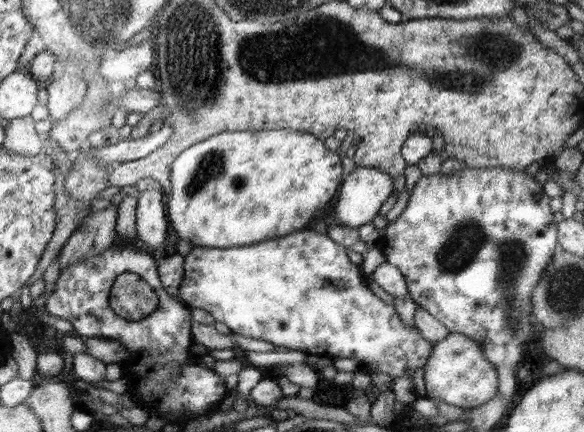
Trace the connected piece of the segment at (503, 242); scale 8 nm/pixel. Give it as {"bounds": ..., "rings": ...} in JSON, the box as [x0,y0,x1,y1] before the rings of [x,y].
{"bounds":[379,167,558,402],"rings":[[[461,167],[459,171],[449,175],[435,173],[433,175],[423,175],[413,187],[410,200],[401,215],[393,222],[387,223],[379,248],[385,255],[387,263],[397,267],[400,273],[405,276],[405,284],[413,302],[419,307],[435,316],[447,329],[449,333],[460,333],[477,341],[481,345],[481,350],[485,358],[497,368],[498,393],[503,399],[511,402],[511,398],[517,391],[517,376],[515,371],[519,369],[521,353],[523,353],[523,343],[535,335],[531,325],[531,294],[533,288],[542,277],[542,273],[547,270],[547,264],[551,262],[555,248],[558,244],[558,223],[553,221],[553,211],[549,207],[550,197],[543,191],[543,185],[533,175],[527,174],[525,170],[517,171],[505,168],[470,168]]]}

